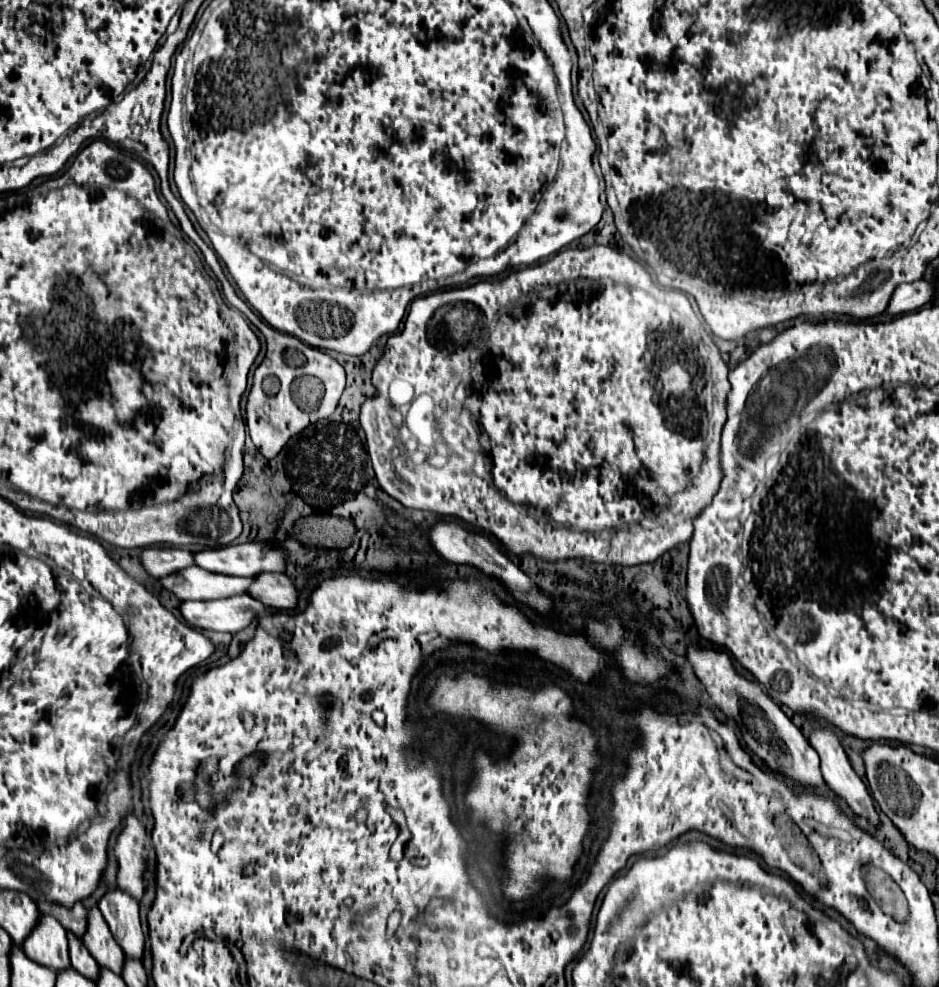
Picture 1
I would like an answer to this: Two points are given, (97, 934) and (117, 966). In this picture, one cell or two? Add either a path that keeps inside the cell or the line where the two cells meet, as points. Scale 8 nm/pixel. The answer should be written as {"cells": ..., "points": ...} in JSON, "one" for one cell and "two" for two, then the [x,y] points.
{"cells":"one","points":[[100,956]]}

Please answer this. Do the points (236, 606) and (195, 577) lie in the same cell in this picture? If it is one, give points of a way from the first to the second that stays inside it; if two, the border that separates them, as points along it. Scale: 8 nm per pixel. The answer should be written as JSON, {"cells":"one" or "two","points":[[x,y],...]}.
{"cells":"two","points":[[182,602],[188,600],[210,601],[215,599],[226,599],[227,597],[239,596],[242,594],[248,594]]}

